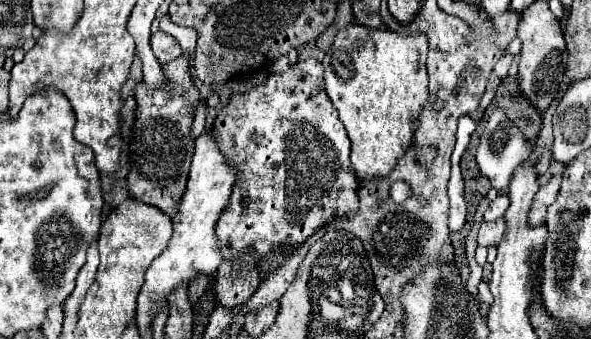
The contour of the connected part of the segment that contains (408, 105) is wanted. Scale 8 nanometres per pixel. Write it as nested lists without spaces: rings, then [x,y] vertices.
[[[349,24],[345,28],[341,28],[335,36],[335,42],[333,46],[325,52],[325,58],[323,58],[323,68],[325,68],[325,90],[333,102],[333,106],[337,108],[339,112],[339,120],[345,124],[345,130],[349,134],[349,140],[351,140],[351,164],[355,168],[355,174],[359,180],[365,180],[365,178],[379,178],[379,176],[387,176],[391,172],[391,168],[395,166],[397,158],[409,148],[411,144],[411,138],[413,138],[413,130],[417,128],[417,118],[421,114],[421,108],[423,104],[427,102],[427,70],[425,70],[425,58],[427,58],[427,34],[419,34],[419,32],[413,32],[413,34],[401,34],[401,32],[395,32],[395,30],[389,30],[389,28],[367,28],[367,26],[361,26],[361,24]]]

